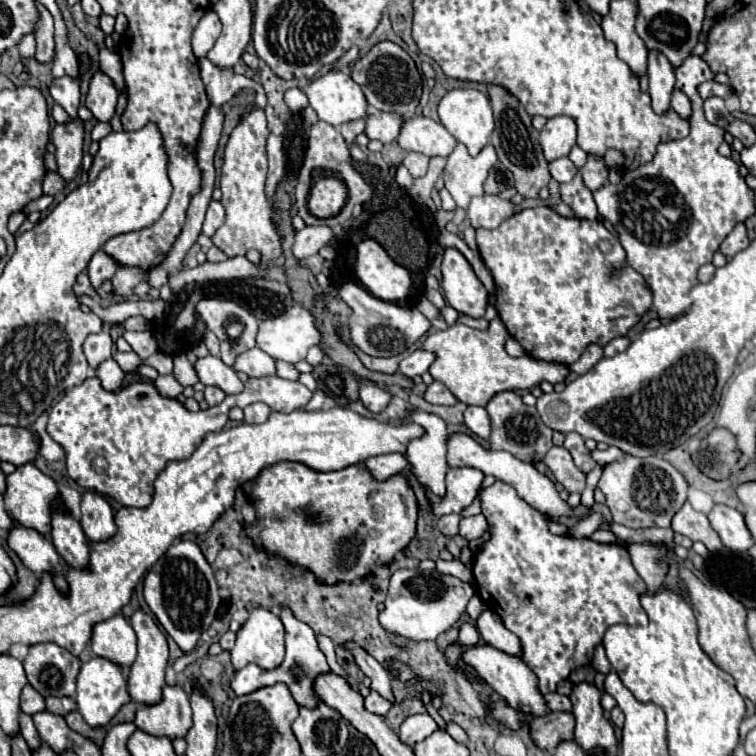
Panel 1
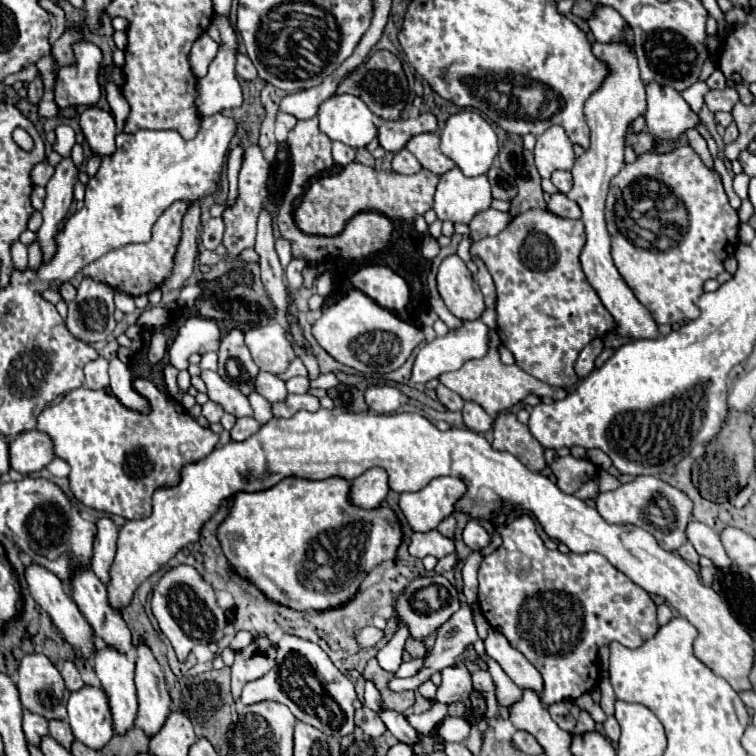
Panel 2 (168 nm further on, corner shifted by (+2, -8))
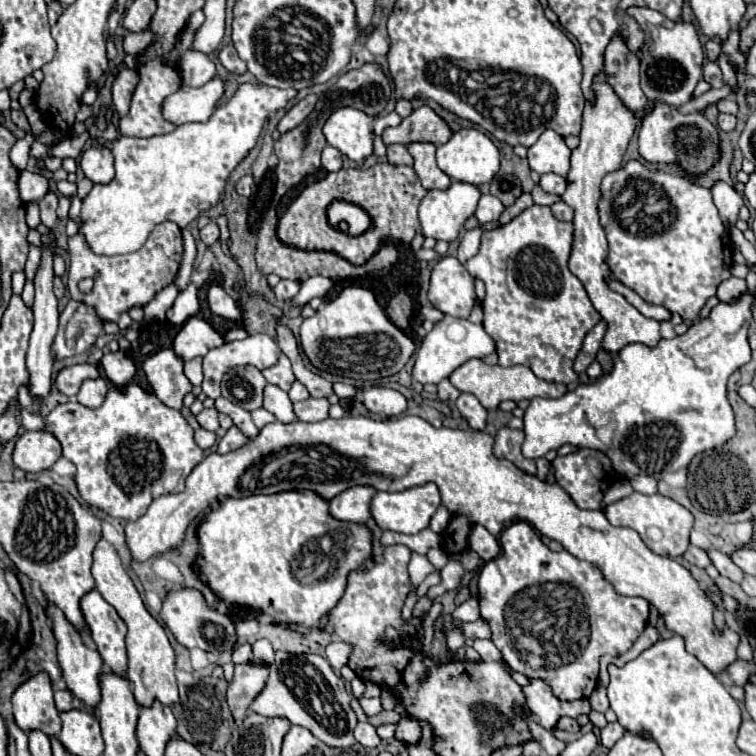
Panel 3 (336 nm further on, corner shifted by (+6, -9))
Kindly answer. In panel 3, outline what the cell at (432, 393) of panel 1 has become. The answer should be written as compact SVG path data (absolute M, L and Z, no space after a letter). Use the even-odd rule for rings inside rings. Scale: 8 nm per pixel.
M444 378L440 384L438 384L438 396L442 402L454 402L458 398L458 388L452 386L452 382L448 378Z

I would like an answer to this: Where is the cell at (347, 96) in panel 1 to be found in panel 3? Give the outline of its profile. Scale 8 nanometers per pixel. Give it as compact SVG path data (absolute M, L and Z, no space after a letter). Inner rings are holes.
M350 106L336 110L324 124L324 136L330 146L354 162L366 160L372 154L372 118L362 110Z

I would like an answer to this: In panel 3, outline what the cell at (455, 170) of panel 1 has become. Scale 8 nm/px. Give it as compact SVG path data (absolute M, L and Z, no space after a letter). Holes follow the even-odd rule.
M452 182L448 190L430 190L418 210L422 236L444 242L456 240L464 222L474 214L478 198L480 190L464 182Z

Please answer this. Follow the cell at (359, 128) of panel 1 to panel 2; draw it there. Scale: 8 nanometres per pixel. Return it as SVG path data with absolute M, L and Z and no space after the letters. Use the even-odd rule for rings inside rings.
M334 141L334 145L332 145L332 155L334 155L334 161L336 161L338 165L348 165L348 163L356 157L356 149L354 149L354 147L348 147L348 145L340 143L340 141Z

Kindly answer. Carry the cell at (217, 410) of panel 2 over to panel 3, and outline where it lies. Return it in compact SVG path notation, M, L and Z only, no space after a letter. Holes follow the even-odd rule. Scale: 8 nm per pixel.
M204 408L198 416L196 416L196 420L198 420L198 424L202 426L202 428L206 428L206 430L210 430L210 432L216 432L218 430L218 412L214 410L214 408Z

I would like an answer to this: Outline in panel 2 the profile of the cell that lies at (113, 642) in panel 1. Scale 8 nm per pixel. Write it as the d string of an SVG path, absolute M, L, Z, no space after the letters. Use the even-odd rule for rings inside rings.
M104 647L94 653L94 671L108 693L114 731L124 733L134 725L138 711L136 687L134 687L134 663L126 653L114 647Z

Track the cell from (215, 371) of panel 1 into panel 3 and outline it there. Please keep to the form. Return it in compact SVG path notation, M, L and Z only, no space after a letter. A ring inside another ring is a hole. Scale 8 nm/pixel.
M218 398L218 400L216 400L216 410L228 414L228 416L232 418L234 426L236 426L236 428L238 428L238 430L248 438L248 440L252 440L252 438L258 436L260 430L258 430L256 424L252 422L252 416L250 416L248 410L240 408L240 406L232 404L232 402L228 402L226 398Z

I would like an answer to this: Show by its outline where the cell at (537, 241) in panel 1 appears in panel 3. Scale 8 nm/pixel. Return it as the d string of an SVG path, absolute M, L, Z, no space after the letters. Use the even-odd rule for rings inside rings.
M532 206L506 226L486 230L482 234L480 252L464 264L466 270L472 276L480 278L486 286L486 298L482 300L482 326L496 342L500 366L524 364L538 378L548 382L574 384L578 380L578 374L572 370L572 364L582 348L586 332L596 326L596 322L600 322L600 314L594 310L582 282L568 270L570 248L572 224L556 220L548 206Z

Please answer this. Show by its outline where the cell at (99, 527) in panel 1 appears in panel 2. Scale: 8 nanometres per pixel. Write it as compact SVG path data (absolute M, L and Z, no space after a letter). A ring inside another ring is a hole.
M100 517L96 521L94 553L90 567L96 573L96 577L102 579L102 583L108 581L108 569L116 555L116 539L118 539L118 527L114 525L114 521L110 517Z

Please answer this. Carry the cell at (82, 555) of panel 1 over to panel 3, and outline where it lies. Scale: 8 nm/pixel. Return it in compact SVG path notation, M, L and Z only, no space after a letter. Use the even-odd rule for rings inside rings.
M92 590L82 598L82 612L104 664L112 670L112 674L126 678L128 660L124 646L126 638L124 622L120 622L116 610L112 610L112 606L108 606L104 598L100 598L98 590Z

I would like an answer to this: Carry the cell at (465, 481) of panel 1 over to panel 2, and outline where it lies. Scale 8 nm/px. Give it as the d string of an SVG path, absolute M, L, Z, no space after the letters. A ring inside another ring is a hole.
M458 477L432 479L424 489L400 495L400 509L414 531L428 533L442 519L452 515L456 503L466 493L466 483Z

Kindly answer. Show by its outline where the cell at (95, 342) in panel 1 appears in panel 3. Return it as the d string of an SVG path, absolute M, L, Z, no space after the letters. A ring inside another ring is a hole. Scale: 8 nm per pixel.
M102 378L84 380L84 382L82 382L82 388L80 388L78 396L76 396L76 400L78 400L82 406L86 406L86 408L98 408L98 406L104 402L108 390L110 390L110 386L108 386L108 382L102 380Z

